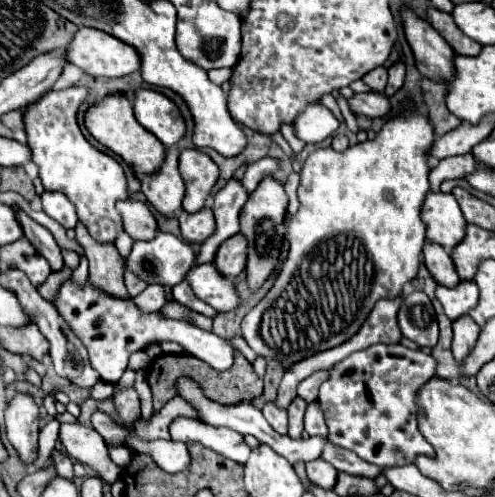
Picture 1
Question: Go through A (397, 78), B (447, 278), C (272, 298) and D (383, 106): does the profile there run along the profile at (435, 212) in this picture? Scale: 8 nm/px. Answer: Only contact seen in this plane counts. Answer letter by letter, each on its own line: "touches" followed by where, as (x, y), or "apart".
A: apart
B: touches (439, 245)
C: touches (421, 218)
D: apart

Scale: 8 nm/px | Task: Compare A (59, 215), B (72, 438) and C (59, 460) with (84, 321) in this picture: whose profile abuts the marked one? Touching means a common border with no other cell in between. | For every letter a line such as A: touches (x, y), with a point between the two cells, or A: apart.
A: apart
B: apart
C: apart

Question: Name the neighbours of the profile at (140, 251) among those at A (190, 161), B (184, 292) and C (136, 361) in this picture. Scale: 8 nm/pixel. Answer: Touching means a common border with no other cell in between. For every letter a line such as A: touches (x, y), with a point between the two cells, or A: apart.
A: apart
B: touches (178, 282)
C: apart

